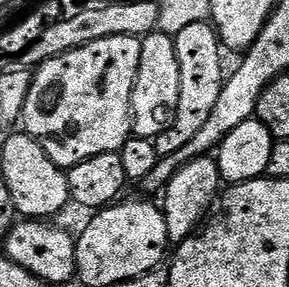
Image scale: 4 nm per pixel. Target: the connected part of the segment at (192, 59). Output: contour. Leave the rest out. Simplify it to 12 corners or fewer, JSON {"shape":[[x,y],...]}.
{"shape":[[208,20],[174,39],[182,90],[155,139],[178,154],[206,126],[226,79],[226,52]]}

